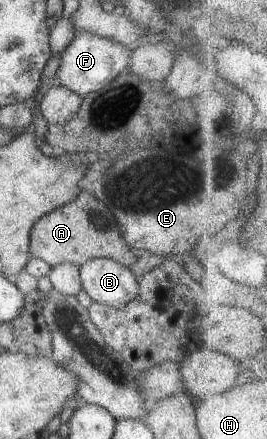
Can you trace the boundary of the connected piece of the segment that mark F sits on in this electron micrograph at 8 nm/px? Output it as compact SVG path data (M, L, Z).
M75 33L73 41L60 55L60 67L56 72L57 83L83 98L86 94L98 91L103 85L115 80L119 73L128 72L131 53L125 45L87 33Z

